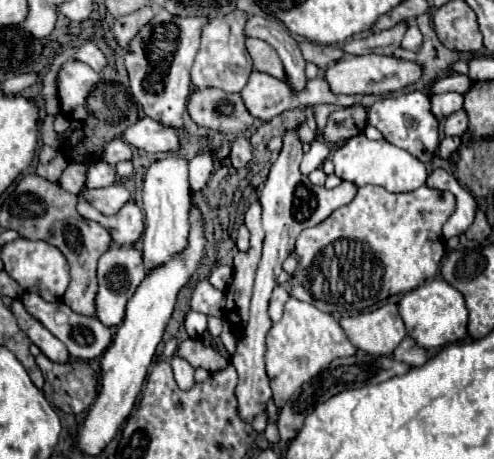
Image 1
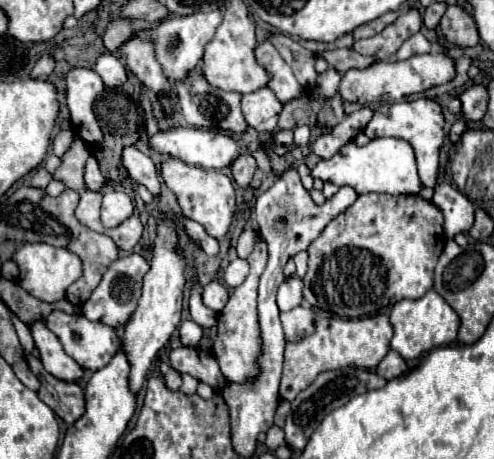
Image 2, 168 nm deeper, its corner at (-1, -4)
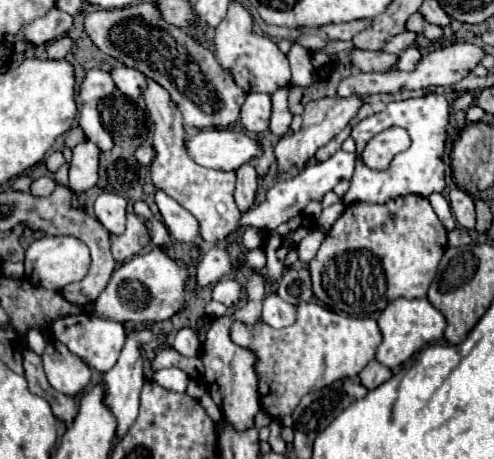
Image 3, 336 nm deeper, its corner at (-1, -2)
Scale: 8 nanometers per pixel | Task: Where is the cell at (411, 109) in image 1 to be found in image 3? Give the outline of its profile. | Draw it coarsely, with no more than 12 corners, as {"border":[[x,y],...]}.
{"border":[[390,102],[352,128],[360,152],[400,126],[410,150],[386,172],[356,164],[344,204],[444,190],[448,102]]}

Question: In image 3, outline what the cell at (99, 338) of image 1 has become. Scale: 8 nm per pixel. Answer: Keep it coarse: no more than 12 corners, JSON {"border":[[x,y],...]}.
{"border":[[58,316],[50,332],[90,368],[108,372],[126,340],[120,322]]}

